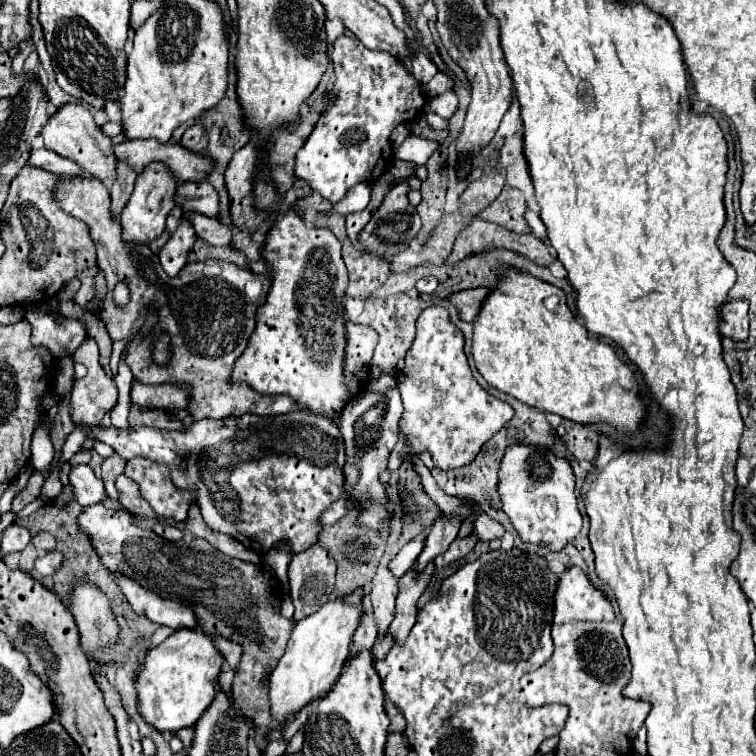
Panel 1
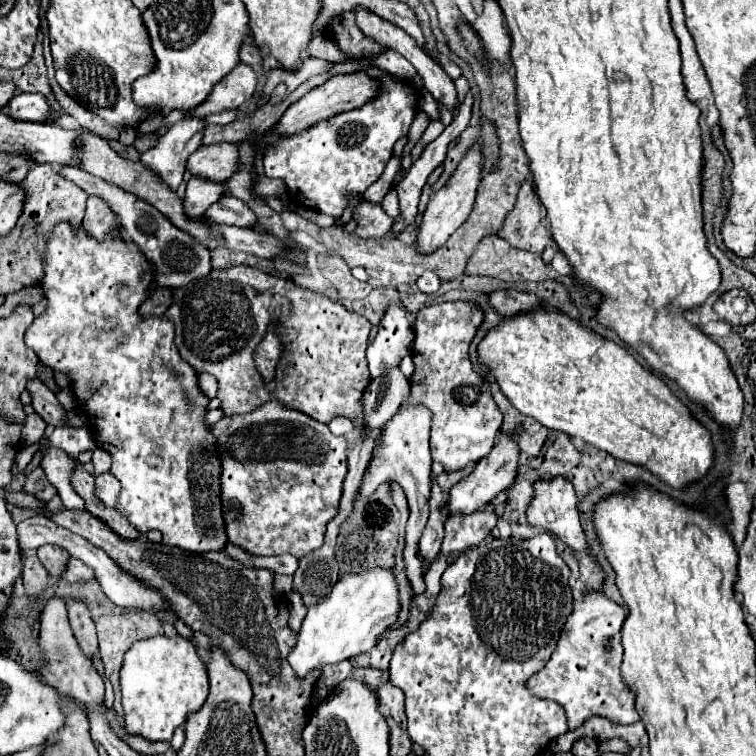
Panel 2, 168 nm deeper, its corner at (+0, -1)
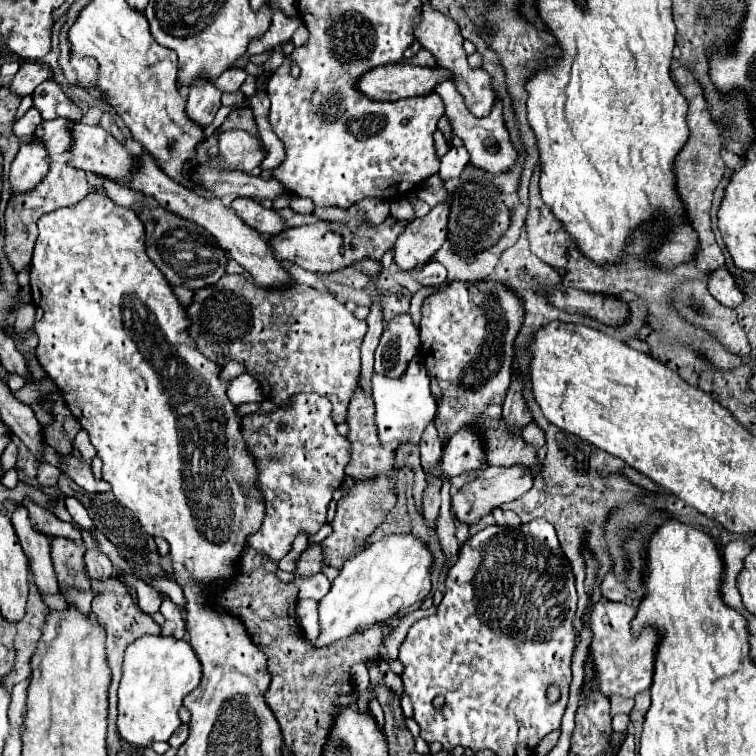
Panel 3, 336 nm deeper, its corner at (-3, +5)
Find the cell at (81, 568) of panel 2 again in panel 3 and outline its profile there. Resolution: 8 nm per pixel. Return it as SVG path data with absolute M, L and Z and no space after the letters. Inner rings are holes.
M88 549L84 555L84 563L86 563L86 573L90 579L110 579L114 573L114 567L110 563L110 559L98 551L98 549Z

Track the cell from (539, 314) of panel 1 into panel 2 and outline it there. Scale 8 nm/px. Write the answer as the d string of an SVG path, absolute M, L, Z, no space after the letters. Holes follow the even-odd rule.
M545 307L543 309L537 309L535 313L523 313L523 315L517 315L517 317L511 317L511 319L505 319L499 327L491 329L487 333L487 337L479 343L479 361L483 365L487 365L491 369L491 373L495 375L501 391L507 395L507 399L523 413L523 415L529 415L533 417L535 421L539 421L541 425L553 429L553 431L561 431L569 437L577 437L609 455L613 455L615 459L623 459L623 461L629 461L629 463L635 463L635 465L641 465L645 469L649 469L653 475L657 475L663 483L667 483L669 487L673 489L685 489L687 485L691 483L697 483L701 481L713 467L713 443L711 443L711 433L697 421L693 419L693 415L689 413L689 409L679 401L677 395L673 395L673 391L667 387L667 383L663 379L659 379L653 371L645 369L643 365L639 365L635 361L635 357L631 353L627 353L623 347L619 347L617 343L581 327L575 319L567 317L565 313L555 313L555 311L547 311Z

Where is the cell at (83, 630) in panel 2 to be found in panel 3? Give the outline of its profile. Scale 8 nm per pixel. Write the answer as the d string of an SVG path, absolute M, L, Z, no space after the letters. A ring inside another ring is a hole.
M54 537L50 539L52 545L52 563L58 575L58 583L68 593L72 587L80 591L90 589L90 579L84 571L84 545L76 545L70 539Z

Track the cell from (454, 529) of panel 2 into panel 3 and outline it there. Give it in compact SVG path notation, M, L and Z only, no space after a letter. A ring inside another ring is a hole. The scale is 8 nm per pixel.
M524 465L488 467L472 483L466 483L462 489L458 489L452 495L452 511L454 511L454 517L460 523L476 525L482 517L490 515L502 503L510 503L514 499L520 499L530 487L532 487L532 471L528 467L524 467Z

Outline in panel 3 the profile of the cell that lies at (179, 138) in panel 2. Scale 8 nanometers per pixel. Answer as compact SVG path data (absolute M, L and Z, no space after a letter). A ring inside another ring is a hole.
M196 83L196 87L188 87L188 99L186 99L186 115L198 125L198 127L210 127L214 121L216 111L220 109L220 97L222 93L212 83Z

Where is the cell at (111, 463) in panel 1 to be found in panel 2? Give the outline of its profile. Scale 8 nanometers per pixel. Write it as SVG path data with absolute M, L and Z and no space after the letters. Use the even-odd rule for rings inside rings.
M99 447L93 449L93 467L95 467L95 475L109 471L109 467L111 467L111 457L109 457L109 453L105 453L105 451L99 449Z

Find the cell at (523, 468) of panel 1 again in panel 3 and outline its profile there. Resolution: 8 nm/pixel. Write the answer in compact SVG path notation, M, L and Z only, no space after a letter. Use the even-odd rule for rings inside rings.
M608 573L608 575L604 577L604 581L600 583L600 591L602 591L602 595L604 595L606 599L610 599L610 601L622 601L624 597L634 597L634 593L628 591L612 573Z

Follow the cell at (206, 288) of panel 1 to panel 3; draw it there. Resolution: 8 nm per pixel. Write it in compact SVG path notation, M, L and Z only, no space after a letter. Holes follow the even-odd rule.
M226 275L224 279L220 279L218 283L214 285L206 285L206 287L200 287L194 291L194 299L192 303L186 307L186 313L188 313L188 319L190 319L190 337L196 341L196 347L202 355L206 355L210 361L216 361L220 365L226 365L230 361L236 361L236 363L246 363L246 373L252 375L260 387L262 387L262 393L266 399L270 399L272 403L280 405L280 403L286 403L292 395L296 393L318 393L322 397L326 397L330 403L332 403L332 419L334 423L344 423L344 415L346 415L346 409L348 409L348 403L352 399L352 395L356 393L358 389L358 375L360 375L360 345L362 345L362 339L368 331L368 323L366 321L360 321L352 311L346 309L344 303L340 303L330 291L326 289L314 289L314 287L308 287L308 285L300 285L300 283L292 283L292 289L288 287L288 293L286 289L280 289L280 287L260 287L256 285L254 281L246 279L244 275Z

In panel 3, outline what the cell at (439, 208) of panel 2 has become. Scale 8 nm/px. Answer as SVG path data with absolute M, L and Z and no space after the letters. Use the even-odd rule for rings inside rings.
M450 201L438 203L422 219L414 219L398 235L394 245L394 261L402 271L424 265L448 239Z

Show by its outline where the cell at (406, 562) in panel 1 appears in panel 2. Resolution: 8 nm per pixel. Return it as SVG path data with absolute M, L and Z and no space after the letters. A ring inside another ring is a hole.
M405 405L399 409L399 413L395 413L391 417L389 423L385 423L383 431L381 431L381 443L375 449L375 455L363 475L361 487L359 487L359 495L361 497L369 497L381 483L383 477L391 477L393 481L397 481L405 495L407 495L407 503L409 503L409 521L407 521L407 533L405 533L405 565L407 565L407 575L413 583L413 589L416 594L425 592L426 585L422 576L421 561L415 557L417 551L417 543L419 537L425 529L427 517L429 517L429 493L431 493L431 453L429 453L429 429L431 429L431 413L429 409L425 409L423 405Z

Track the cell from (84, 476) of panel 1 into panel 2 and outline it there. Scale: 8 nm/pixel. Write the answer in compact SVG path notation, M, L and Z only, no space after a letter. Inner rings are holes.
M43 437L37 441L37 451L41 451L41 467L45 469L45 477L55 485L59 497L63 499L65 509L83 509L85 501L77 497L69 483L69 475L73 471L75 461L61 449L51 447L49 439Z

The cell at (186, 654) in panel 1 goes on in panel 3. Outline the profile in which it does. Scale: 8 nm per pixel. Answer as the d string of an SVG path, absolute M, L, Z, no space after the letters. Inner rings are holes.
M142 635L126 647L122 663L122 681L118 689L118 733L130 745L150 747L154 741L168 741L180 727L178 711L182 699L192 693L202 679L200 659L188 641Z

